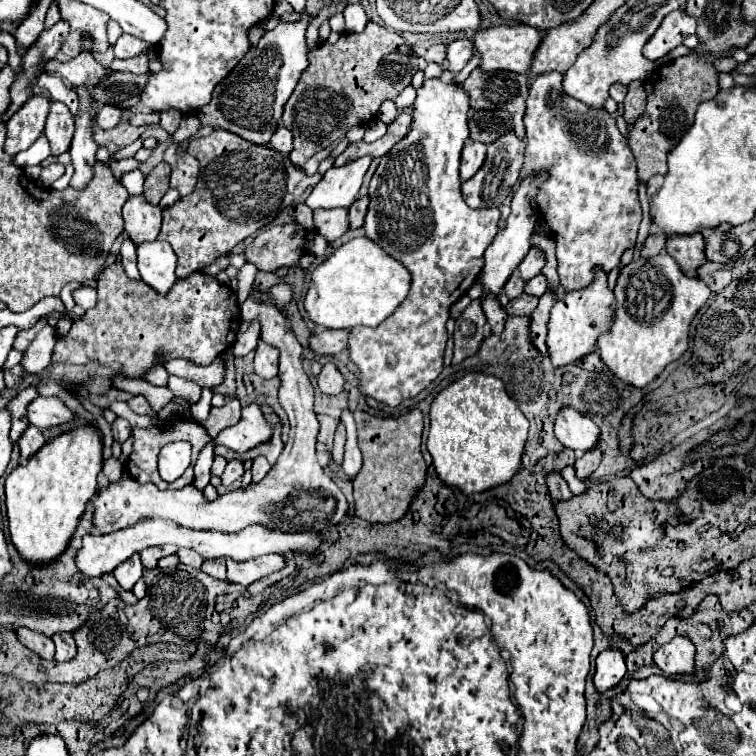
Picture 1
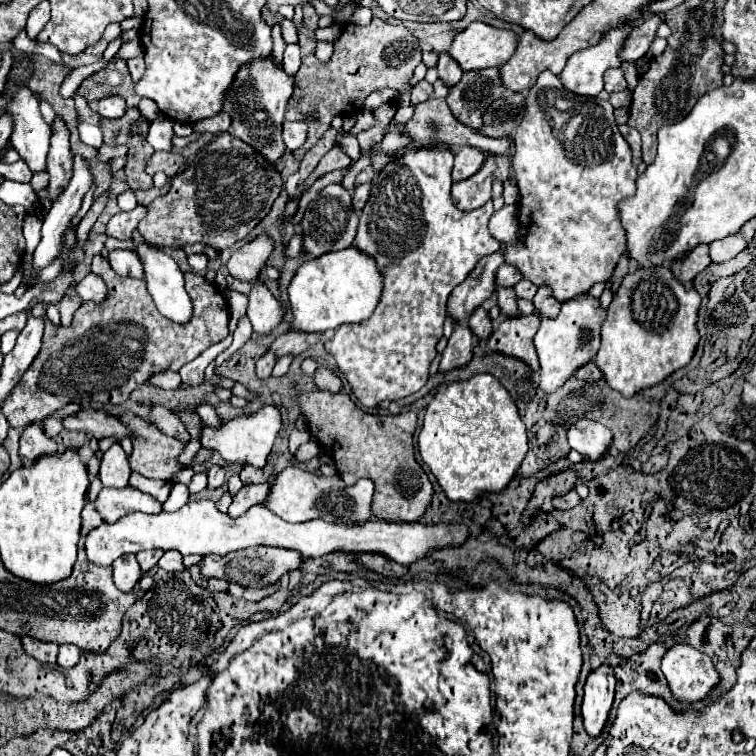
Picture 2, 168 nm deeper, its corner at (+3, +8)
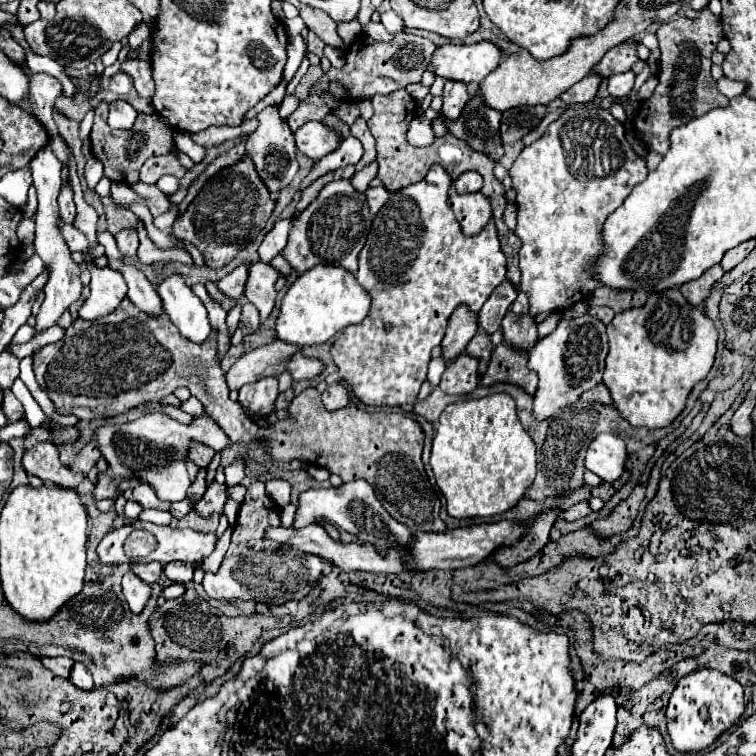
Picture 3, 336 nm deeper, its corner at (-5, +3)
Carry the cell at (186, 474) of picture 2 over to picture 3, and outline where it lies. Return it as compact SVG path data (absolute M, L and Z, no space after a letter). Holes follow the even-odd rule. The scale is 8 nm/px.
M151 412L135 422L105 424L95 430L95 442L115 476L129 478L133 472L143 482L149 482L161 500L169 502L183 500L187 496L187 488L191 486L184 460L191 441L207 444L216 452L221 452L231 443L211 418L195 418L191 426L183 426L161 412Z

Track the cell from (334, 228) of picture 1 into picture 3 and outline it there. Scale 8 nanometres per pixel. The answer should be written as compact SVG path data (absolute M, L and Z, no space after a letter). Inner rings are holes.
M349 180L329 182L321 194L309 204L305 212L293 218L293 228L289 232L289 242L283 248L283 256L289 264L303 274L305 270L317 264L341 266L349 272L357 272L357 256L365 246L369 228L371 228L371 212L365 204L365 194L357 192Z

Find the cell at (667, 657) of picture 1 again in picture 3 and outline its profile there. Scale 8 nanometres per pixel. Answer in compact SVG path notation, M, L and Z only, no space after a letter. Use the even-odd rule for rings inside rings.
M707 666L695 668L693 672L677 680L675 690L669 698L669 706L667 706L669 738L675 750L681 752L695 752L707 748L715 742L715 738L721 732L731 728L741 718L743 712L745 712L743 688L735 678L715 668L707 668Z

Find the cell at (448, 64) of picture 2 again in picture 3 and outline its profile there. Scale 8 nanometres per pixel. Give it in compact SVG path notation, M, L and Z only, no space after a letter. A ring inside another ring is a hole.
M447 80L445 82L445 92L443 92L443 110L441 112L445 112L445 116L449 120L453 120L455 116L461 114L467 100L469 100L467 86L457 82L457 80Z

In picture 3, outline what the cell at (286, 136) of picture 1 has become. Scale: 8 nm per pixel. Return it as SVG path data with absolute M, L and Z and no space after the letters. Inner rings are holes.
M307 122L301 128L297 128L295 144L301 154L309 156L311 160L321 160L325 154L337 148L339 136L321 122Z

